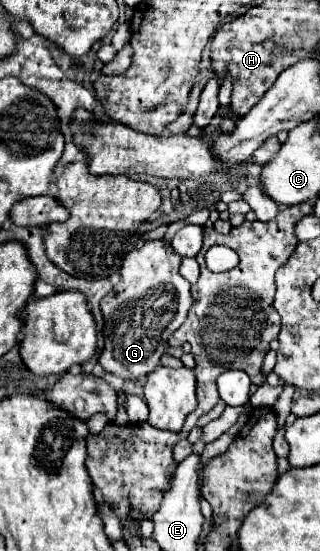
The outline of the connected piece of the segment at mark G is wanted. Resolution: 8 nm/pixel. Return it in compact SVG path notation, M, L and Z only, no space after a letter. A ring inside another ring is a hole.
M163 239L147 241L141 249L125 255L125 263L121 265L123 279L101 301L105 349L99 363L107 373L125 381L139 381L159 365L169 335L183 325L191 307L191 285L179 273L179 263L181 257Z

